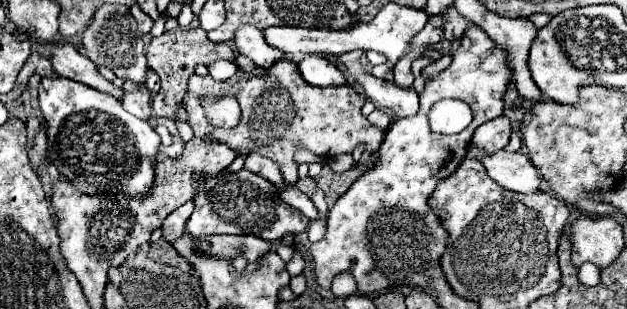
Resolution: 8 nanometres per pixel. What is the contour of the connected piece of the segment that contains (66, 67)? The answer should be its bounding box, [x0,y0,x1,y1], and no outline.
[51,43,123,97]

